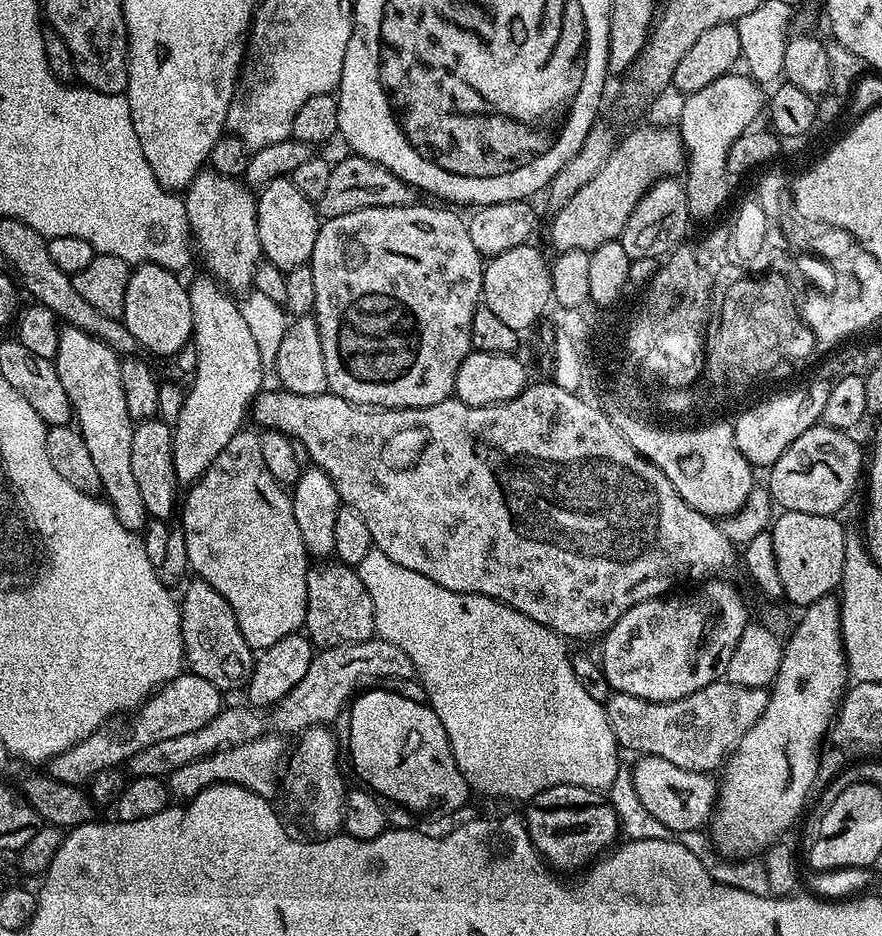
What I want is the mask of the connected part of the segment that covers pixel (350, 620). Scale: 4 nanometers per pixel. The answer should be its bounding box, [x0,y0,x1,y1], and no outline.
[304,562,376,649]

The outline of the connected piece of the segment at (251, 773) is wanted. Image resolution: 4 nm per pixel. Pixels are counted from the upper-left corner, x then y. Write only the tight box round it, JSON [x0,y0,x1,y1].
[170,739,286,798]

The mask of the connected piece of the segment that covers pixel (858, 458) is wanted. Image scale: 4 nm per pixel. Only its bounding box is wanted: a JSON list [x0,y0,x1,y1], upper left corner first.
[766,422,866,516]

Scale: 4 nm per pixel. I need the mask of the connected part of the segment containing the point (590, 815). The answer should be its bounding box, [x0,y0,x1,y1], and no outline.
[528,804,620,874]

